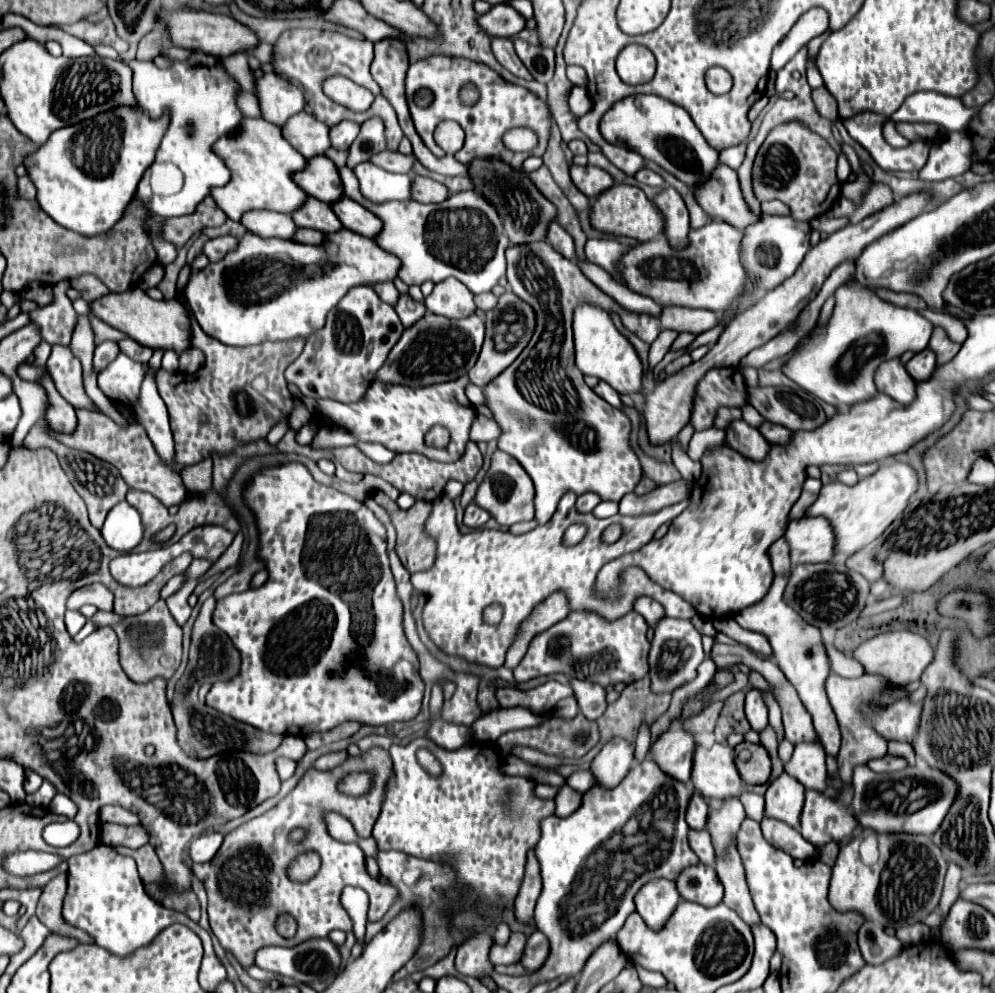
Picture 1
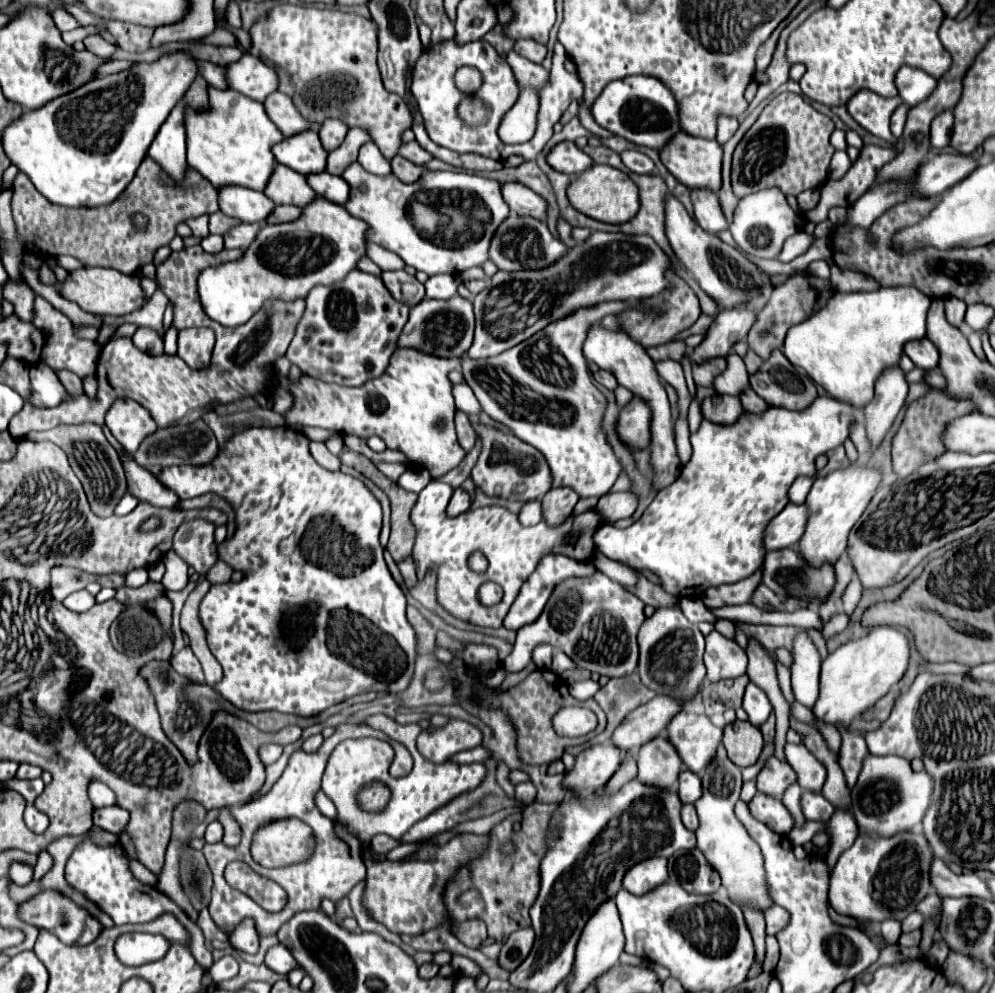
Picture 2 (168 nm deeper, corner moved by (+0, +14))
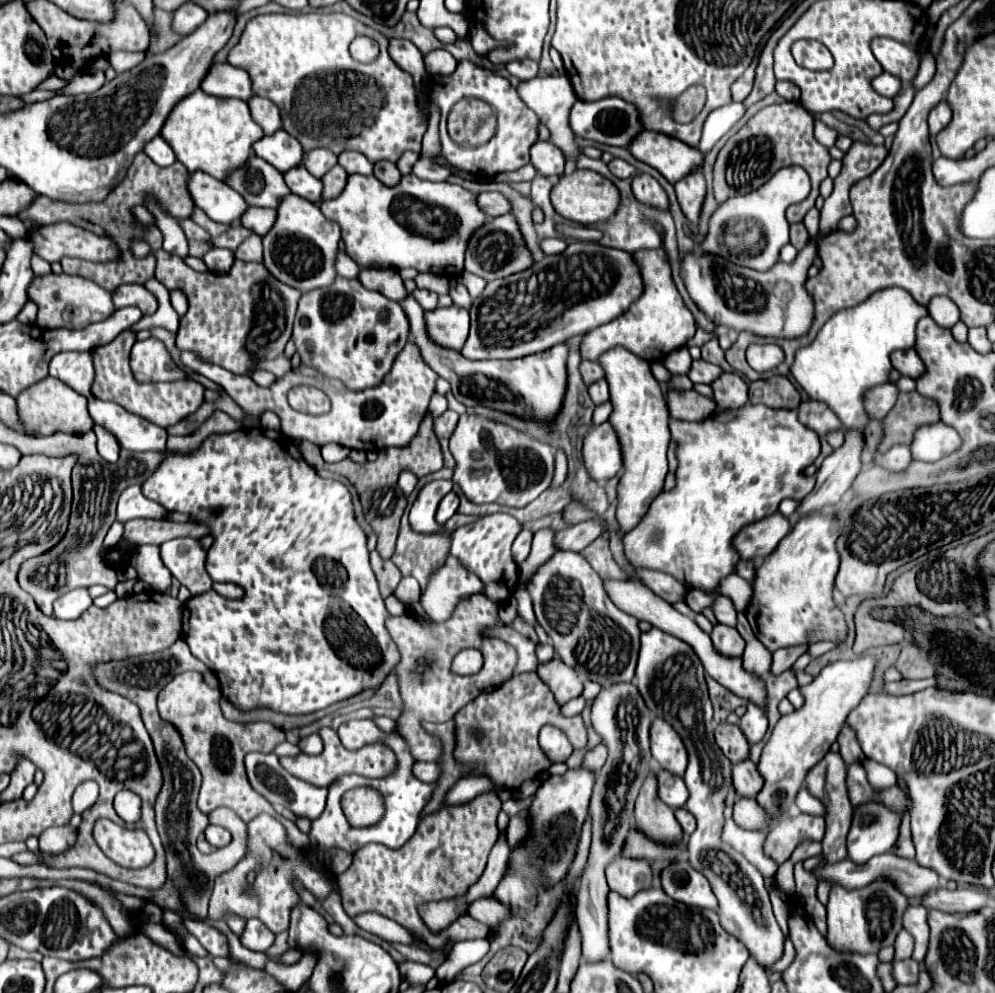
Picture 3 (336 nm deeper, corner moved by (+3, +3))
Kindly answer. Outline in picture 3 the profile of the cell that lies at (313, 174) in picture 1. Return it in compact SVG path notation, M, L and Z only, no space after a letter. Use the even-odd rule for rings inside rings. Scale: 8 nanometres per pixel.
M283 129L275 131L273 135L263 135L257 143L253 143L253 151L281 173L299 165L303 157L299 141L295 137L289 137L289 133Z

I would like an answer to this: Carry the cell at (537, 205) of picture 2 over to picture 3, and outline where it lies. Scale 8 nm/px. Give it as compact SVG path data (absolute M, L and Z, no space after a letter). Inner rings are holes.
M479 193L477 195L477 205L489 217L497 217L501 213L509 213L511 211L509 201L501 193Z

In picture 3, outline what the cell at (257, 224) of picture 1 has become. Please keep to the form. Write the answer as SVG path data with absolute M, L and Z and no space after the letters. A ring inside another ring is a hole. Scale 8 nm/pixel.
M201 171L189 173L187 191L193 203L219 223L235 223L247 209L245 199L237 191Z

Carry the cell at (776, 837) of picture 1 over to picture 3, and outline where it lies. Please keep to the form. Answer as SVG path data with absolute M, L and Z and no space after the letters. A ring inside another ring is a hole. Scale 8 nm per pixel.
M739 797L733 805L733 821L743 827L743 829L751 829L751 831L767 831L773 821L765 815L765 811L761 811L761 807L757 805L755 799L749 797Z

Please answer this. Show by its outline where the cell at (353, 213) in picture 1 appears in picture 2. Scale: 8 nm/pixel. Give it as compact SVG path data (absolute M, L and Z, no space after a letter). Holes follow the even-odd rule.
M324 172L324 174L316 174L316 178L308 178L312 182L312 190L316 190L316 194L320 194L322 198L344 206L350 200L350 186L342 176Z

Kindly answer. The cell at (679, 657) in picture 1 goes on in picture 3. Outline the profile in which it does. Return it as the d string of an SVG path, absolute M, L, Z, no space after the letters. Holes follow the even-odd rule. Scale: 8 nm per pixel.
M653 627L641 633L641 651L633 683L639 687L639 693L643 695L647 707L679 733L689 753L689 765L683 775L683 781L689 789L689 799L685 807L695 815L697 829L689 837L687 859L691 867L703 873L711 883L711 889L719 901L717 915L723 929L737 937L763 969L769 969L783 955L785 935L779 929L771 911L771 901L763 885L763 875L753 865L749 865L749 861L745 861L741 853L729 849L729 845L721 841L723 801L727 791L731 789L733 763L715 745L711 725L713 707L707 693L703 665L693 649L685 645L685 641Z

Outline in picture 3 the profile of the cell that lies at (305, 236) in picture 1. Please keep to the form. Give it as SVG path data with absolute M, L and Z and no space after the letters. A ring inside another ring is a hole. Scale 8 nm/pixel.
M247 207L247 211L241 215L239 223L245 229L251 229L257 235L265 235L275 219L275 209L265 209L265 207Z

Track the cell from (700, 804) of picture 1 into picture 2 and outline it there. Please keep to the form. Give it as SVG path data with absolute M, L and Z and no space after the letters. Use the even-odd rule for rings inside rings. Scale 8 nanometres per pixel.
M684 768L684 772L680 774L678 794L680 794L682 804L694 804L702 796L702 782L700 782L700 778L696 774L692 774L688 768Z

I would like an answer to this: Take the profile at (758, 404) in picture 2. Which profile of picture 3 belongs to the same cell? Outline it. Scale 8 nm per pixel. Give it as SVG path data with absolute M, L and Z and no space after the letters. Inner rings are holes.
M721 373L713 383L713 401L719 409L739 409L747 399L747 383L737 373Z

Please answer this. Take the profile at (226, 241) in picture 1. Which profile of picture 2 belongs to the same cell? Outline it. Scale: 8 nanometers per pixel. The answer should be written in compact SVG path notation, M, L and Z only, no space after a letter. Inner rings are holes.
M238 224L234 228L230 228L222 238L224 238L224 248L242 248L248 246L248 242L252 242L252 238L256 236L256 230L260 230L260 226L256 224Z

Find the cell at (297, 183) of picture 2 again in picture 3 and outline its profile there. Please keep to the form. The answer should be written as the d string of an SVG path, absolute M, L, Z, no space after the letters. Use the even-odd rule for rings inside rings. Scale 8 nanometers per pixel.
M251 155L243 167L231 169L225 183L235 189L247 205L255 207L277 207L277 201L289 193L283 173L273 169L265 159Z

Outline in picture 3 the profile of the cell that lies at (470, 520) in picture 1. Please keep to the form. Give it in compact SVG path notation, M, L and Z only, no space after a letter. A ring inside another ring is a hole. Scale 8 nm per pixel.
M453 491L447 493L447 495L441 499L441 505L437 507L437 515L435 515L437 523L443 525L449 517L453 517L453 515L457 513L457 507L459 507L459 497L457 497Z

